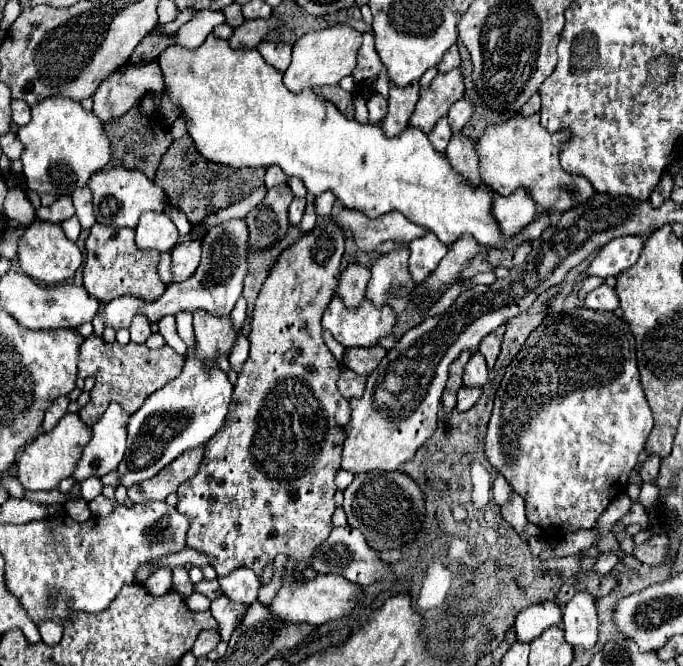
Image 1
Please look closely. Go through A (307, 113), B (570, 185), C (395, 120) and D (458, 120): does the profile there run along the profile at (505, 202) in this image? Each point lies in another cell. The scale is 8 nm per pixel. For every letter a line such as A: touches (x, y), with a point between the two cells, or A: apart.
A: touches (500, 228)
B: touches (526, 191)
C: apart
D: apart

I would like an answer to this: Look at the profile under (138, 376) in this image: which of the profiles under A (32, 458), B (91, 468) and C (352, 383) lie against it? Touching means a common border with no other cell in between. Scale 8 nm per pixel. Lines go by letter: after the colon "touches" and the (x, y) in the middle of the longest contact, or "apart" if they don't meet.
A: touches (82, 420)
B: touches (106, 410)
C: apart

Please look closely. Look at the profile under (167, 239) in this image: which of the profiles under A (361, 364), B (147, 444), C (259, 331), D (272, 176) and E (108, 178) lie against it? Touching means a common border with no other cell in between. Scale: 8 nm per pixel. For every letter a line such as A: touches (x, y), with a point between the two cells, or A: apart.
A: apart
B: apart
C: apart
D: apart
E: touches (147, 211)

